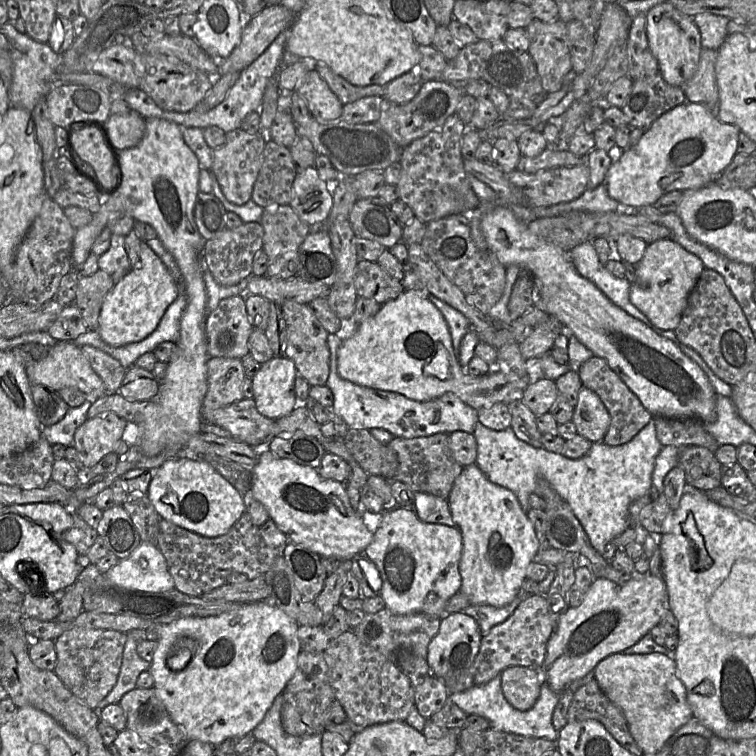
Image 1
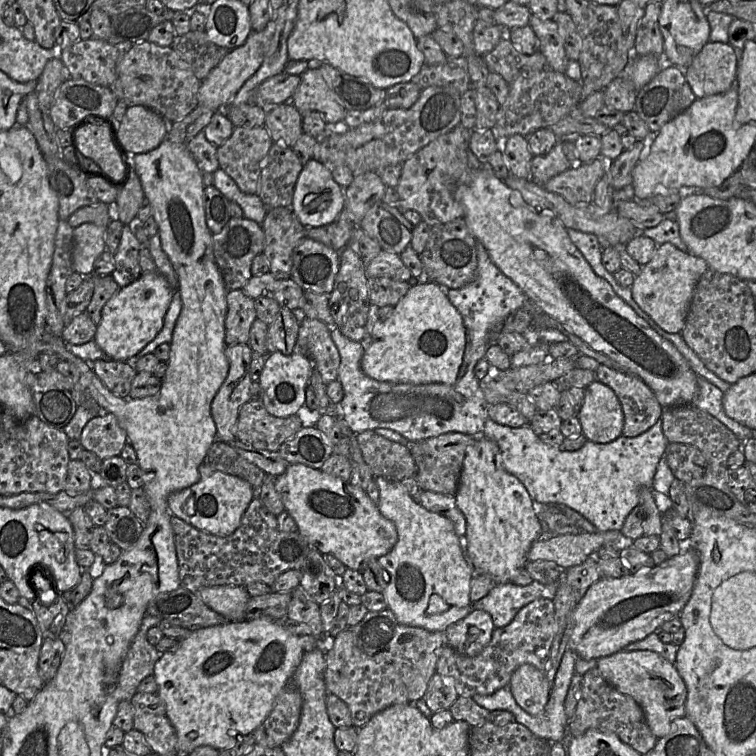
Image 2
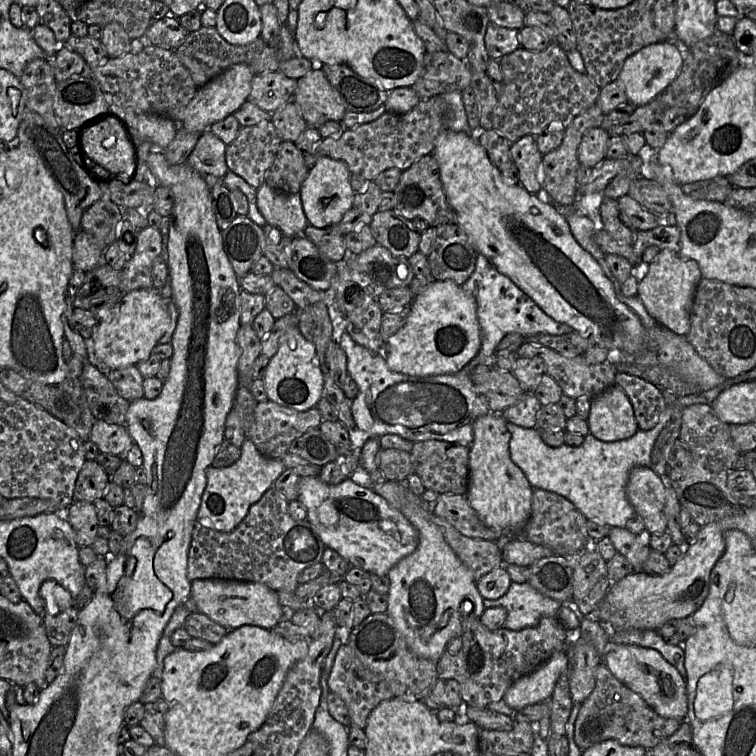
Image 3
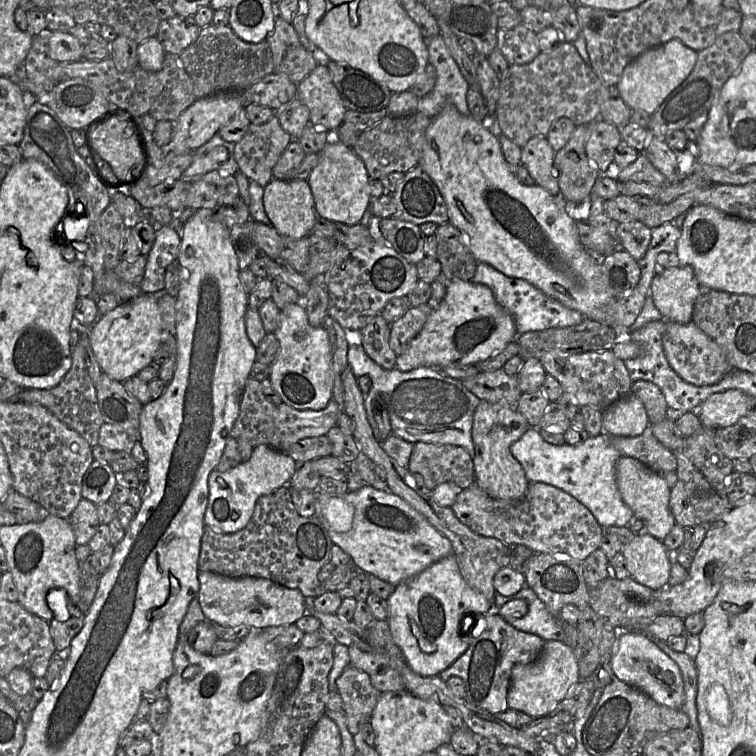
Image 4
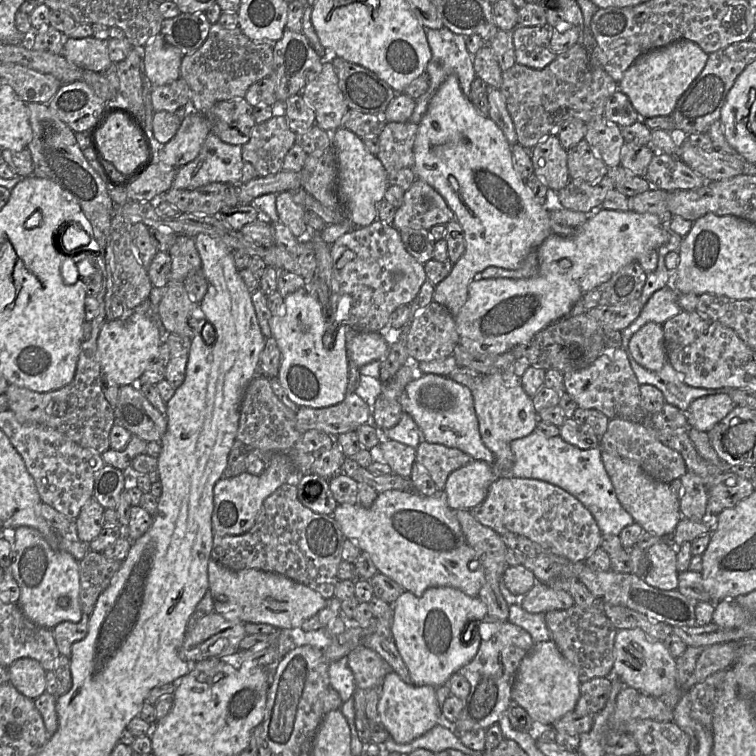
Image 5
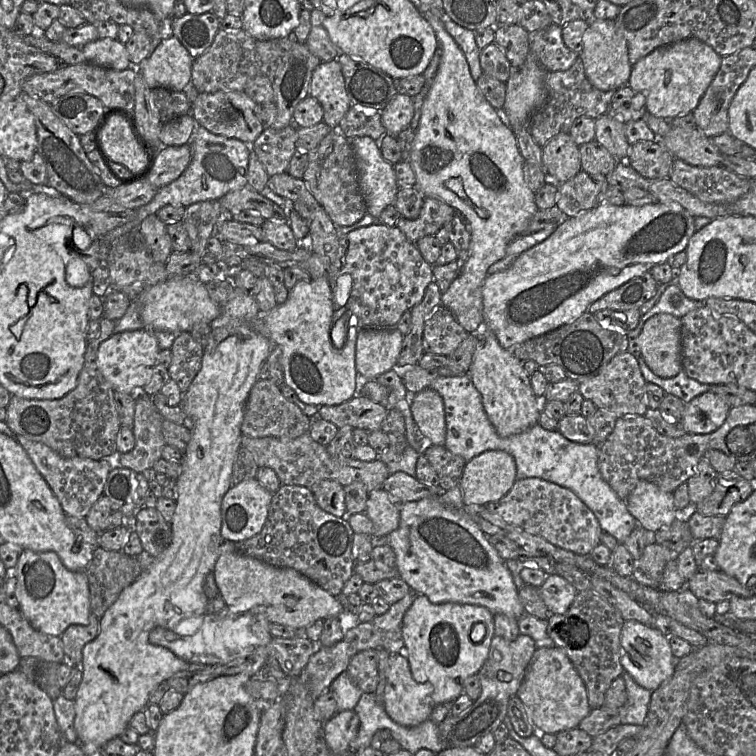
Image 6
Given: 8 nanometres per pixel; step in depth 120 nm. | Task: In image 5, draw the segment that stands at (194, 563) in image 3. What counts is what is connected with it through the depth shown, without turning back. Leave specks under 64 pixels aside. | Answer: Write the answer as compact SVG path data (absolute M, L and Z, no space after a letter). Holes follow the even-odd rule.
M295 482L283 484L268 496L254 526L236 536L214 534L211 559L233 570L257 569L288 577L318 592L324 599L335 597L337 571L346 537L332 515L313 512L298 499Z

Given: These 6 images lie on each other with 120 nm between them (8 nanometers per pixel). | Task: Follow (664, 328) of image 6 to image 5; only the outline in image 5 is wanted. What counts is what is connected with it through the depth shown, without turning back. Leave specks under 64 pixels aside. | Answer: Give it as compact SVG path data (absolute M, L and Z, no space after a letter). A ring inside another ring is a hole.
M648 322L632 335L628 352L642 367L659 371L667 360L662 324Z

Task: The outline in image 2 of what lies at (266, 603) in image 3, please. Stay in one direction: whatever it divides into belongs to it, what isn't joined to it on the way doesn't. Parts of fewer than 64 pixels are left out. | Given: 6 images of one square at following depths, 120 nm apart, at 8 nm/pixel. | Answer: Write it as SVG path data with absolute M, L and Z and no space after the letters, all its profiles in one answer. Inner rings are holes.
M243 586L204 587L197 592L197 595L209 608L229 622L248 620L246 606L251 596Z

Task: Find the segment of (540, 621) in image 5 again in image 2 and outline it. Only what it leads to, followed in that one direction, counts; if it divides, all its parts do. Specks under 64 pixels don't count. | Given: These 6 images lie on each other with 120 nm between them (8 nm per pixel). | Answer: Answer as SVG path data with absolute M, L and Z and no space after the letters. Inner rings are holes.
M533 581L528 586L519 586L511 582L496 584L485 597L472 604L472 610L489 613L495 628L502 628L532 601L539 598L553 600L557 588L558 582L541 584Z

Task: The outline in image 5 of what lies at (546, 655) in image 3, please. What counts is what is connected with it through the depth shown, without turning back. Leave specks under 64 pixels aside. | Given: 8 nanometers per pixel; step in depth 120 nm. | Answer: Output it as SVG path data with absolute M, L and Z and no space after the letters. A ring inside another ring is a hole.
M490 616L469 625L463 633L467 638L471 633L476 633L481 644L474 659L457 672L470 683L470 693L460 717L454 723L455 733L486 730L506 715L518 666L536 644L525 629Z

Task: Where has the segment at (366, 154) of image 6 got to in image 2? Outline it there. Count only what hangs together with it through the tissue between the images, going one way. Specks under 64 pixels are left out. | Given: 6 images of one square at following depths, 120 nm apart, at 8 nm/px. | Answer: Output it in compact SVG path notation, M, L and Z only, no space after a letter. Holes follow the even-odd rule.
M311 159L299 174L290 208L304 227L321 227L330 224L345 208L344 189L335 182L328 166Z

